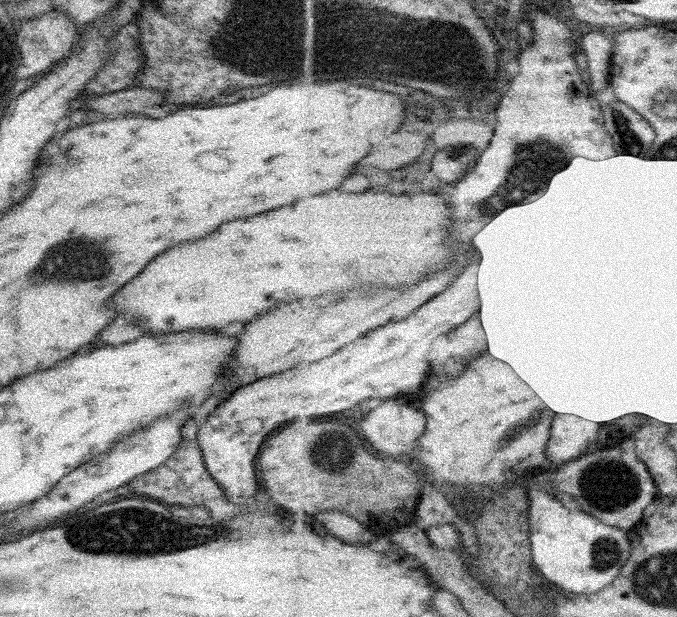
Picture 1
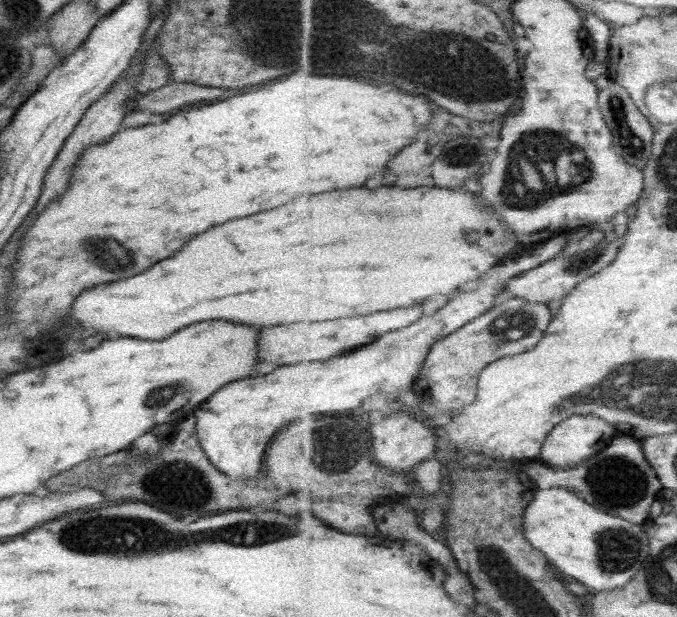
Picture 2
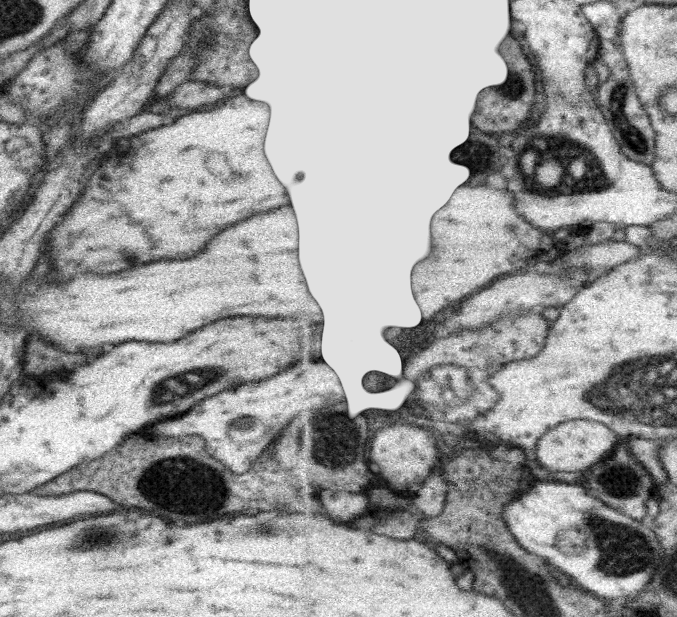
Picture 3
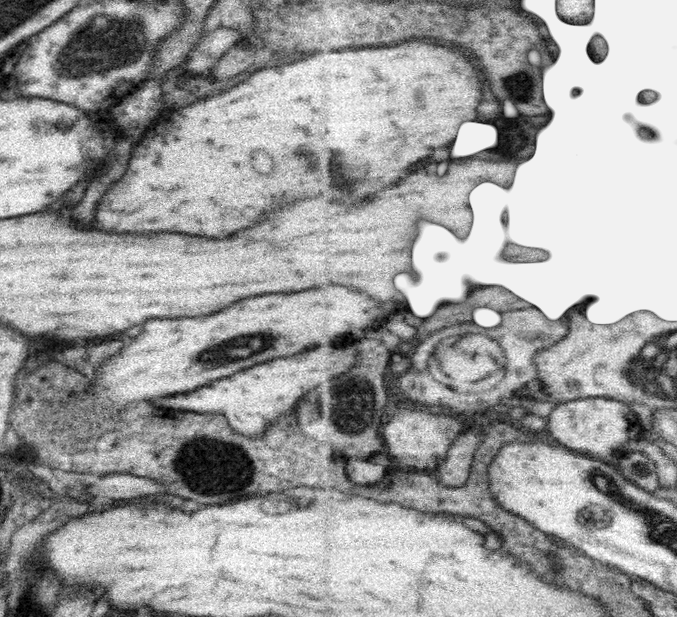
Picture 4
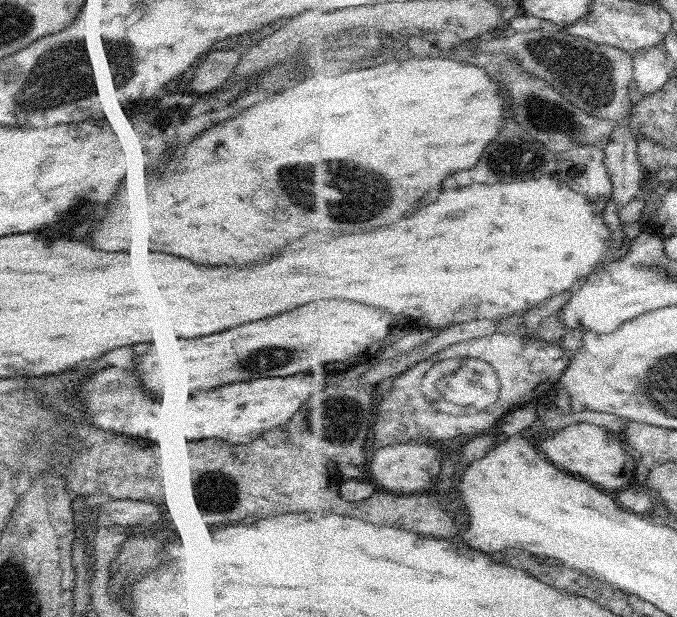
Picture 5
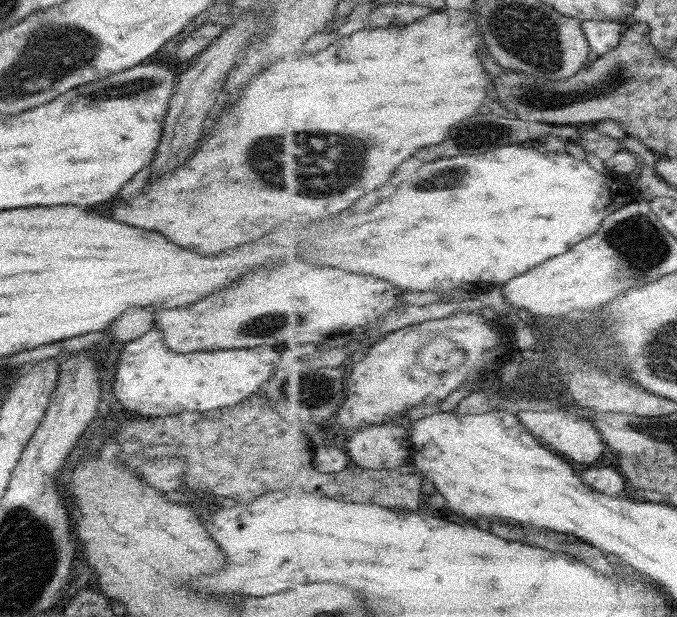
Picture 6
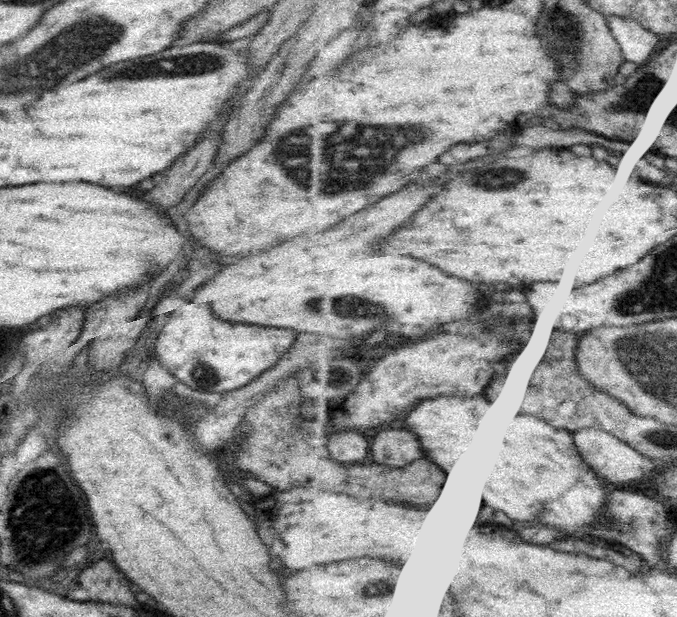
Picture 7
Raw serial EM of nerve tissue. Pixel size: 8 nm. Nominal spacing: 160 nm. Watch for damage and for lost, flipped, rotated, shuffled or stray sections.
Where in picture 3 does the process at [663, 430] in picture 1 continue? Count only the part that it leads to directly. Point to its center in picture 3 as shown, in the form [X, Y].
[647, 451]

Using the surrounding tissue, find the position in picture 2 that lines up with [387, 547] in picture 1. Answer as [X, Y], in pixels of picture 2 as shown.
[386, 545]

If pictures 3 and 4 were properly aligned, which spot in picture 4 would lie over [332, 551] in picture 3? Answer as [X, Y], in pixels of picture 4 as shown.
[352, 527]

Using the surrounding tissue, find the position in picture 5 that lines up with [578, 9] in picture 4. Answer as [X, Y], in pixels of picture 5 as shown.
[589, 28]

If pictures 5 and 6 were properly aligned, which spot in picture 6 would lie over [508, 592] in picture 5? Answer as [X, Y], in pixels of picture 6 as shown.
[486, 562]

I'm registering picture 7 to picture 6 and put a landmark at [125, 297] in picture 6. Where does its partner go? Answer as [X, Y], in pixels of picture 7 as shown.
[142, 278]

